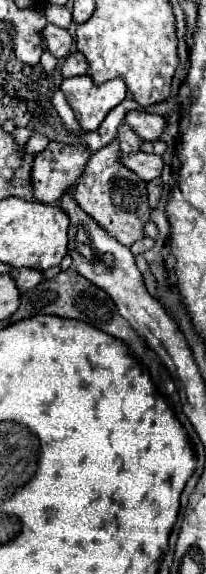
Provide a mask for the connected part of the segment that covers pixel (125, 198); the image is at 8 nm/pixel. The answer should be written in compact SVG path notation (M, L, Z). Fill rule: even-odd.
M118 140L92 154L76 186L72 188L72 196L82 206L82 210L88 212L110 236L114 236L124 246L132 246L136 240L144 238L142 228L150 220L150 206L146 182L134 176L134 172L128 168L122 168L122 164L118 164L118 154Z

